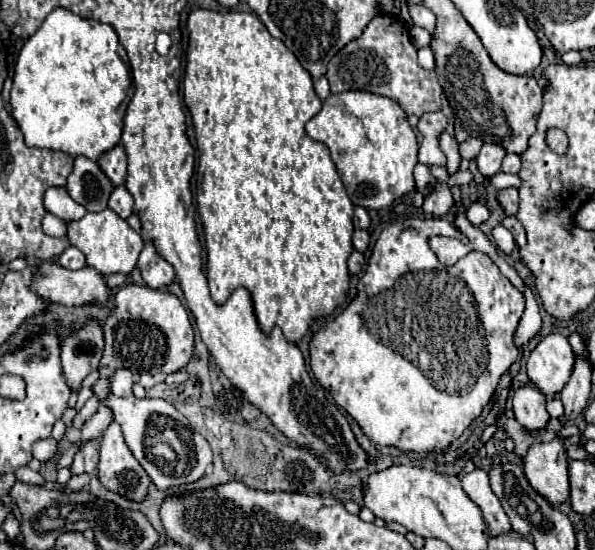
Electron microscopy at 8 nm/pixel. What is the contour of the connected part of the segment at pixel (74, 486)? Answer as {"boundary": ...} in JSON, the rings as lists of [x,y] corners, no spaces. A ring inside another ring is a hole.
{"boundary":[[[83,473],[83,475],[73,475],[71,481],[67,483],[67,489],[65,489],[65,491],[81,491],[81,489],[89,483],[89,479],[91,479],[91,475],[87,475],[87,473]]]}

